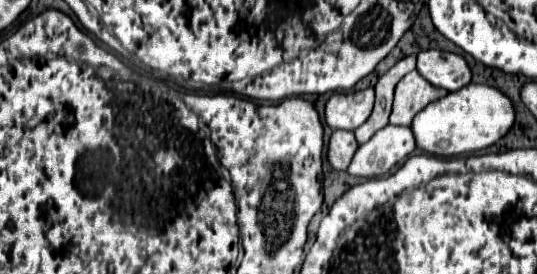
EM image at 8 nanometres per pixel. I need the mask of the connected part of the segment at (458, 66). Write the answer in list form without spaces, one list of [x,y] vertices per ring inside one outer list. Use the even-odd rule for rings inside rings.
[[[422,51],[418,53],[416,71],[426,77],[432,85],[442,87],[446,91],[458,91],[470,83],[470,67],[464,57],[446,53],[446,51]]]

